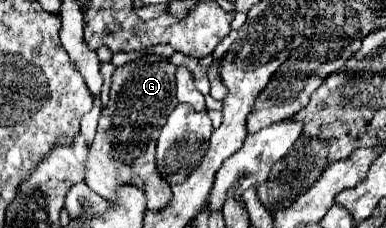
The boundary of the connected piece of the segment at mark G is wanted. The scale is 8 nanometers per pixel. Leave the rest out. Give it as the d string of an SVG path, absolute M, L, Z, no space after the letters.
M159 45L149 53L153 55L137 57L135 61L119 67L113 75L111 99L105 115L123 117L123 121L99 119L99 131L95 133L93 145L89 149L89 159L85 163L85 183L111 203L119 199L117 189L121 185L133 185L145 193L147 211L161 211L167 207L173 193L167 181L159 179L159 173L155 169L155 141L165 117L177 107L175 65L169 59L163 59L171 57L175 51L167 45Z

